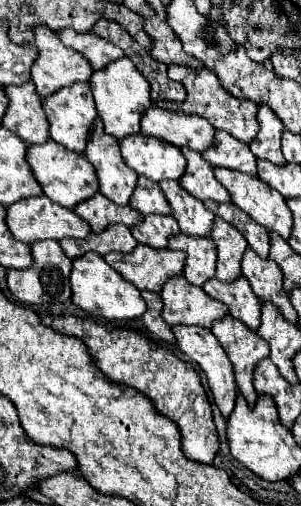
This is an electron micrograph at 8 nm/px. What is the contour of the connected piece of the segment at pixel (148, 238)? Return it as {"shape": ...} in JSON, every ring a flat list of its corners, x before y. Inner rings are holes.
{"shape":[[147,215,139,225,131,227,137,243,163,249,167,247,167,237,179,233,179,225,171,215]]}

